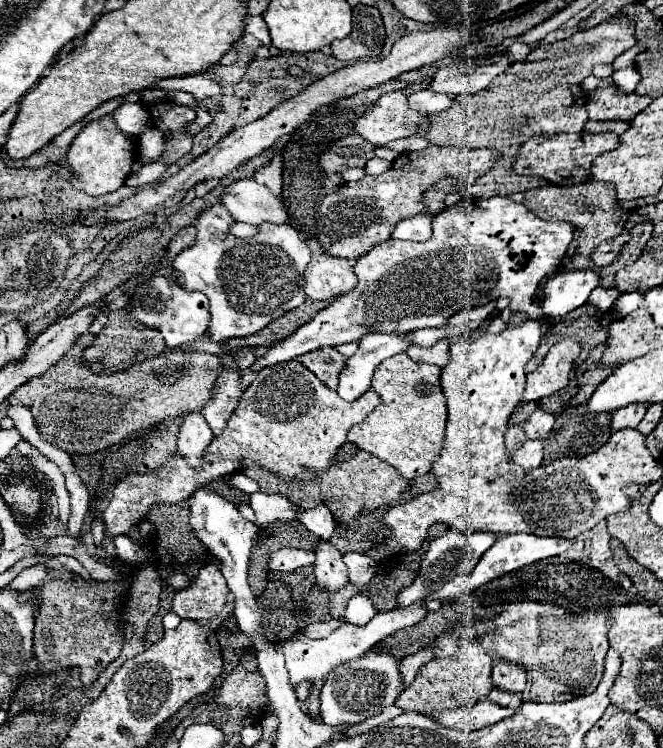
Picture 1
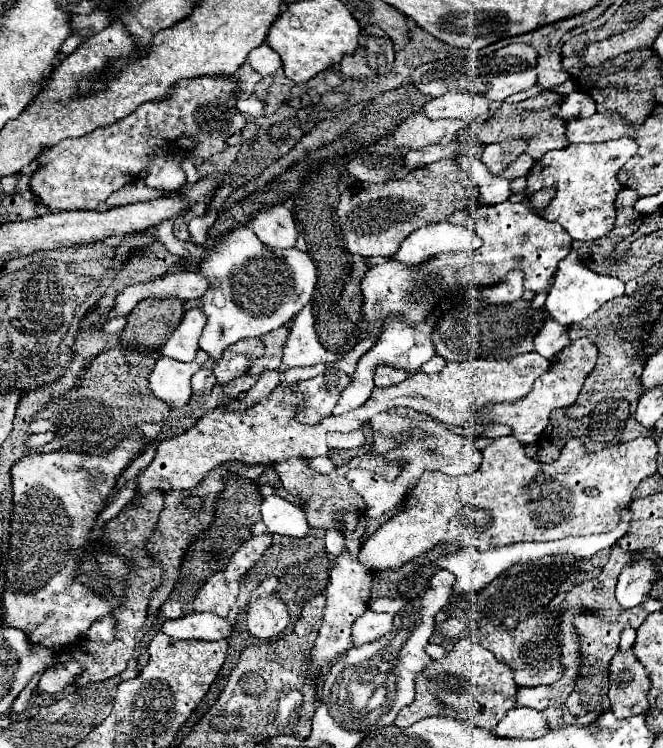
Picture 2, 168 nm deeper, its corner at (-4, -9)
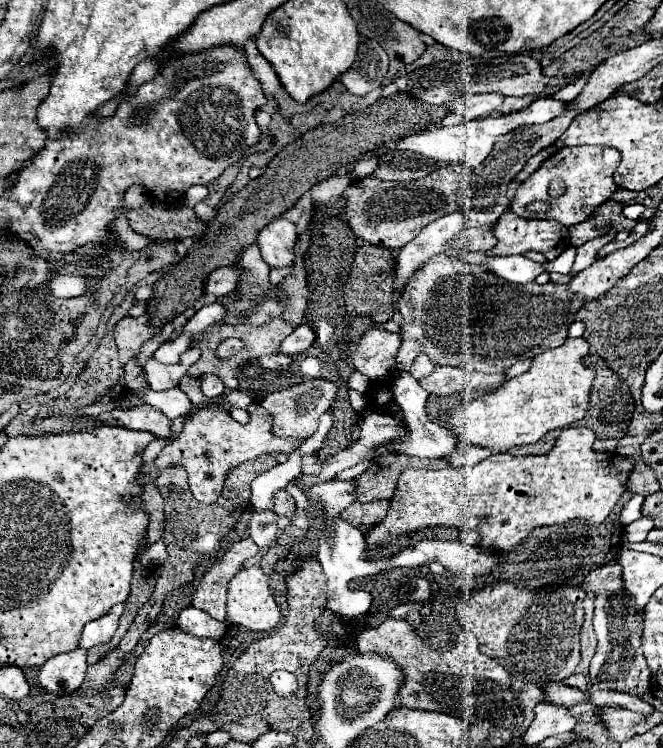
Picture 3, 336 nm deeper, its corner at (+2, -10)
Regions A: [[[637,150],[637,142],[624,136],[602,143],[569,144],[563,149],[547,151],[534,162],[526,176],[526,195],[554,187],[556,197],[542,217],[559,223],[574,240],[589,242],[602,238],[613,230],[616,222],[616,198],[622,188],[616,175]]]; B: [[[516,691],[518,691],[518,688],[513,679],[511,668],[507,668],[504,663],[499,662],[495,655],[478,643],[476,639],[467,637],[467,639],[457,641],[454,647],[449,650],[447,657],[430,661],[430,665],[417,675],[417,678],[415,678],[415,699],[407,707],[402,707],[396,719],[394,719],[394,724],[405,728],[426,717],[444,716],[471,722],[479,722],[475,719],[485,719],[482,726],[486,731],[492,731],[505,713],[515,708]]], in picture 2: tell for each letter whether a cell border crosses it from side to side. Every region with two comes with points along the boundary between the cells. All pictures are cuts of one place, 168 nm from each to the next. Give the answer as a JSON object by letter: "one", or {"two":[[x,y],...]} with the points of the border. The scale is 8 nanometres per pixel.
{"A":"one","B":"one"}

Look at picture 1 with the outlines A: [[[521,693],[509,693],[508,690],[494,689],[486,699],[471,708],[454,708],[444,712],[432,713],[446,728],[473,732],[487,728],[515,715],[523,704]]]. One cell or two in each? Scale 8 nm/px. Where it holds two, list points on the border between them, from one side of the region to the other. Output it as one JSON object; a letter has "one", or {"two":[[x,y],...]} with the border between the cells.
{"A":{"two":[[486,699],[510,707],[515,711]]}}

